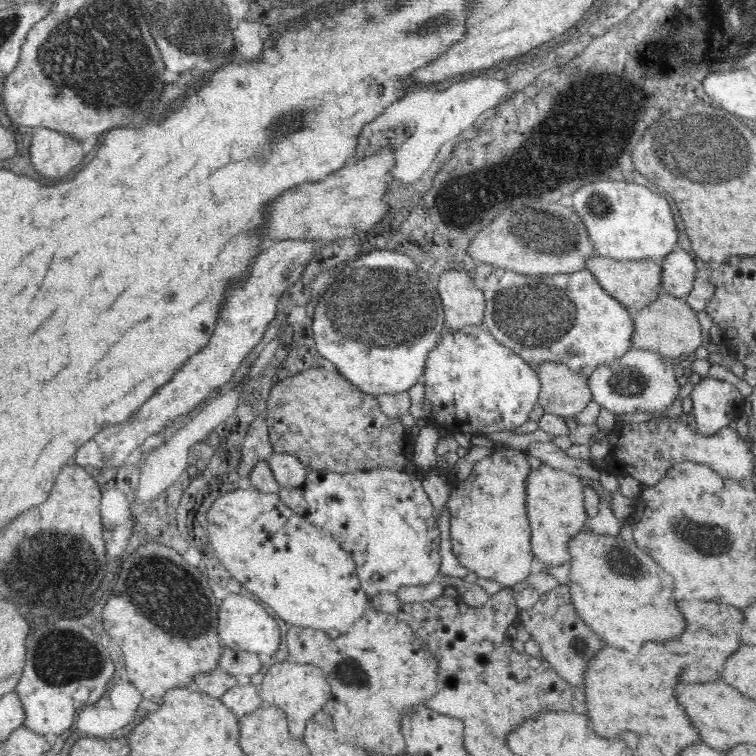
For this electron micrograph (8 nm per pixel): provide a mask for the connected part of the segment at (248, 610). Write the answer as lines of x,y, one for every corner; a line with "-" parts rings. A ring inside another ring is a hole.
247,593
243,596
230,594
220,604
218,612
218,638
226,648
260,654
274,654
280,648
280,629
278,623
260,604
258,600

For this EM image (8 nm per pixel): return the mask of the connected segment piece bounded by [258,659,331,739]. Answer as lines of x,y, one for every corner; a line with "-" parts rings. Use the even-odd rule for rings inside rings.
288,659
288,662
273,664
265,673
258,686
259,694
265,705
276,705
286,713
290,734
297,739
304,738
305,726
319,712
331,696
330,683
326,681
320,667
300,664

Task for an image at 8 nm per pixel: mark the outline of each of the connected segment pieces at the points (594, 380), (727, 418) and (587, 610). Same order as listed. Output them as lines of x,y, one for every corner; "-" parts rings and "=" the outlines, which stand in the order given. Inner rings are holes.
634,349
626,352
614,364
602,364
588,377
592,398
604,408
617,415
634,412
660,414
666,412
680,392
671,359
661,354
=
704,378
690,394
696,430
710,436
728,427
742,413
743,396
740,390
724,380
=
584,531
578,532
568,544
570,553
570,589
573,607
580,618
605,642
616,648
638,646
644,642
666,642
686,630
686,619
676,605
672,575
656,563
646,572
620,576
614,572
606,546

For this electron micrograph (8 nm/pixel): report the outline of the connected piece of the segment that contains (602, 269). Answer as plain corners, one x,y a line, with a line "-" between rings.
595,255
590,260
586,260
586,269
596,277
600,287
606,290
610,296
618,300
626,309
640,311
647,308
656,300
662,290
660,281
661,264
649,260
614,260
608,257

